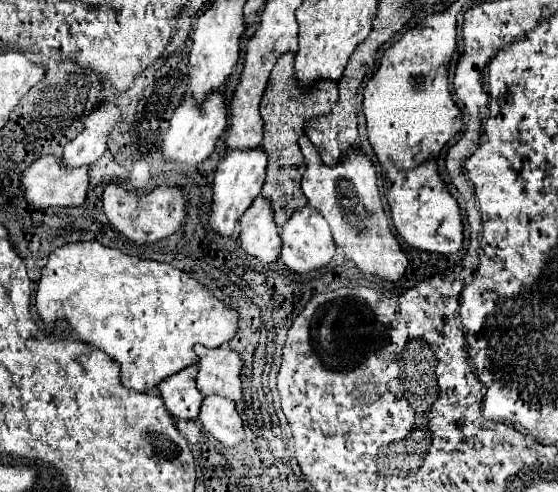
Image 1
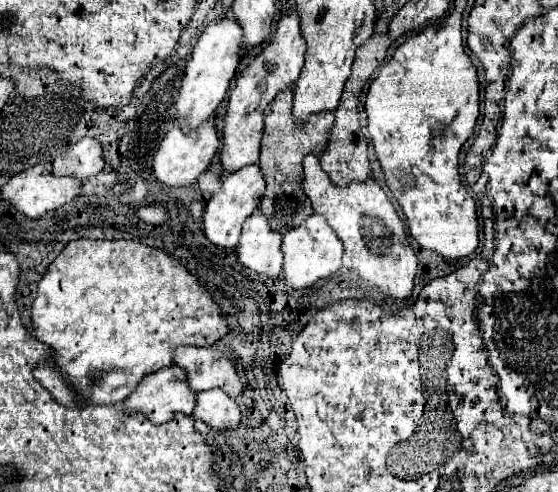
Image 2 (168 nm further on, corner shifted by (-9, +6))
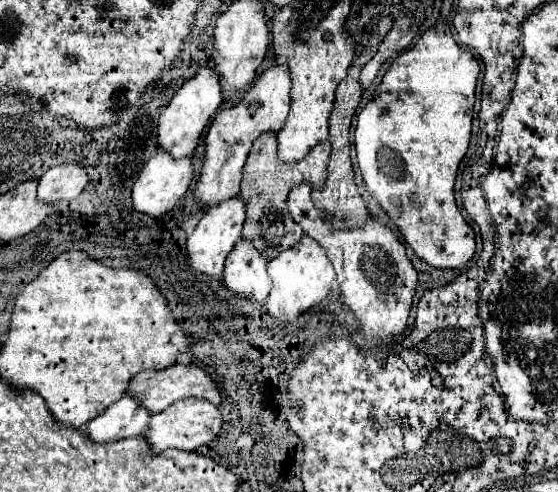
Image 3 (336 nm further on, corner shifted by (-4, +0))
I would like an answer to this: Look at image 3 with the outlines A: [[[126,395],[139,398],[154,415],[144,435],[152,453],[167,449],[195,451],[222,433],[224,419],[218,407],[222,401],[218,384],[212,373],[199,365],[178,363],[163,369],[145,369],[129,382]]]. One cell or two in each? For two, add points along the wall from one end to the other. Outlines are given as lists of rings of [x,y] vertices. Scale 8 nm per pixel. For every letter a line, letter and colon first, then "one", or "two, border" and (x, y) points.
A: two, border (217, 407), (203, 397), (190, 396), (174, 401), (154, 415)

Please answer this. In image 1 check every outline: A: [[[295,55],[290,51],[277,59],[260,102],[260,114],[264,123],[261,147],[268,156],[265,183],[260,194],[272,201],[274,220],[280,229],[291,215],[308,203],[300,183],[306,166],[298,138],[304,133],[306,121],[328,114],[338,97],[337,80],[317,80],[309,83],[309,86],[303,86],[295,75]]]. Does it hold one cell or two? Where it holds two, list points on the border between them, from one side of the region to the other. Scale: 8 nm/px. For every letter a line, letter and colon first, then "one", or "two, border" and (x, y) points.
A: one

